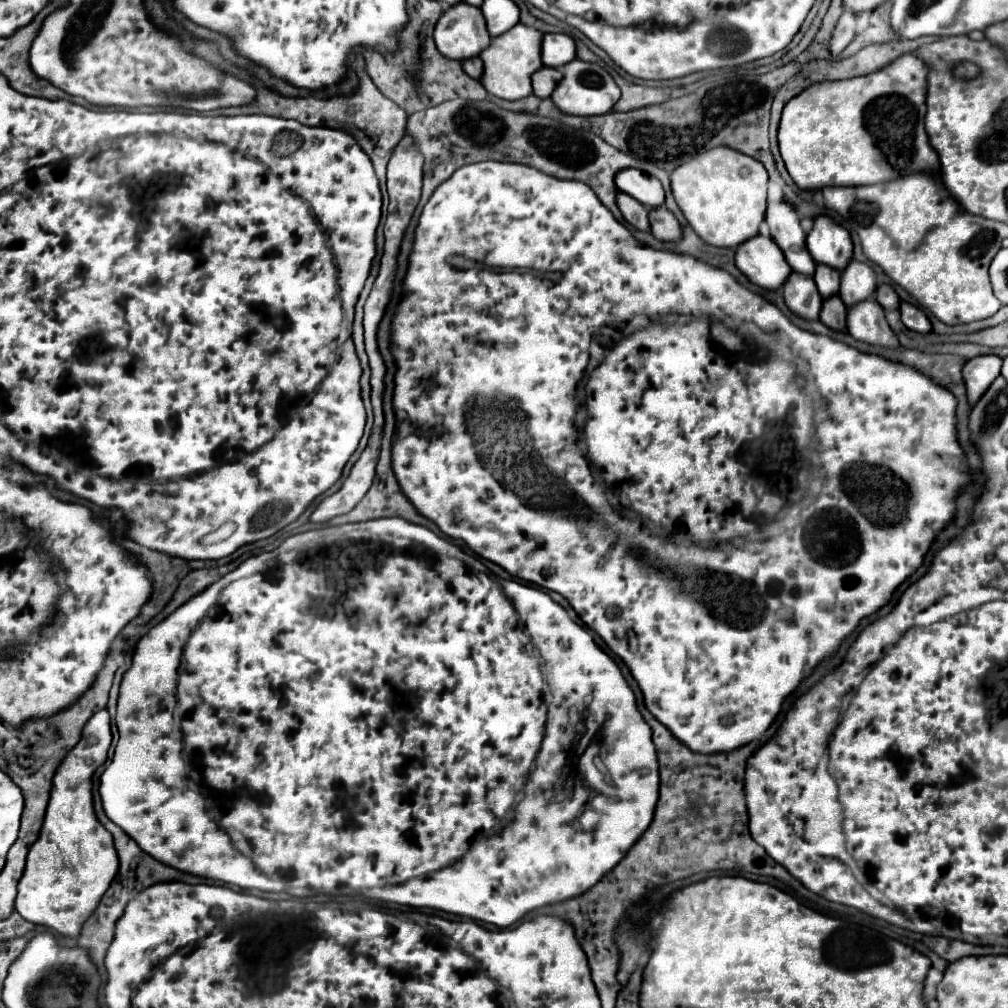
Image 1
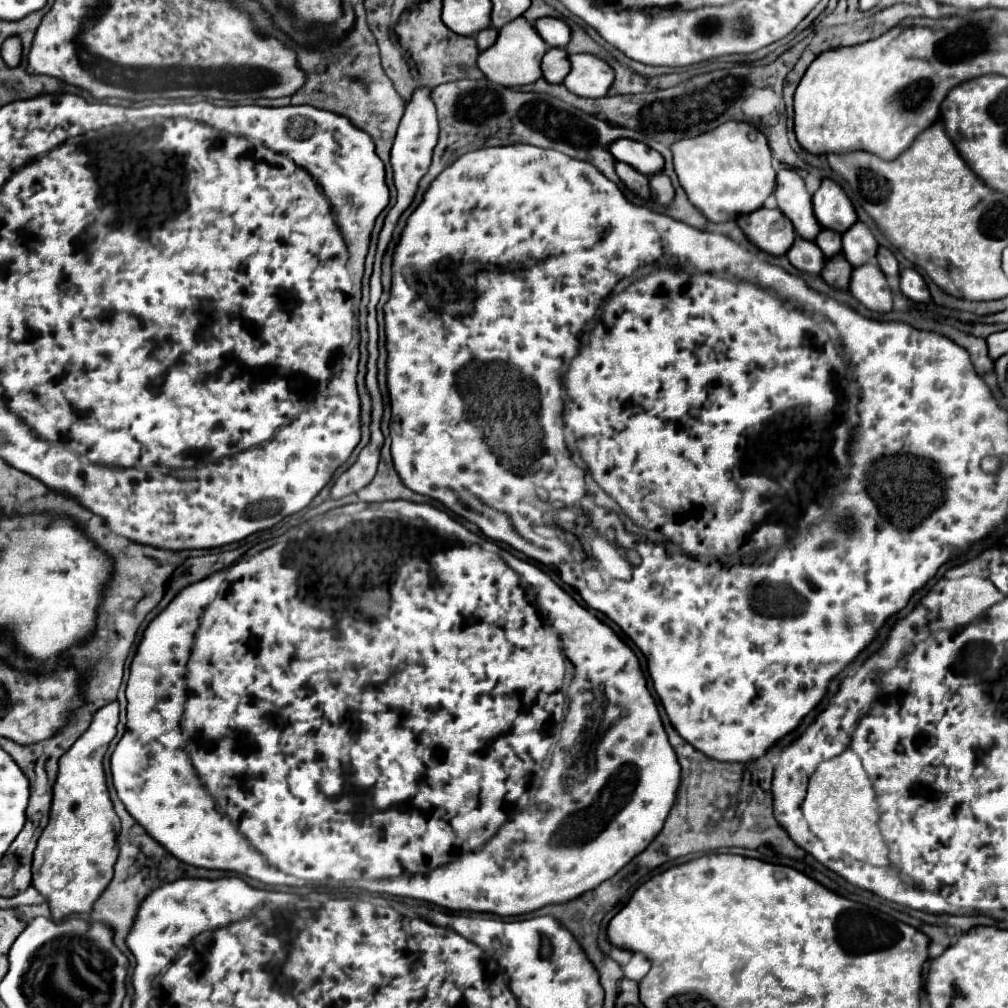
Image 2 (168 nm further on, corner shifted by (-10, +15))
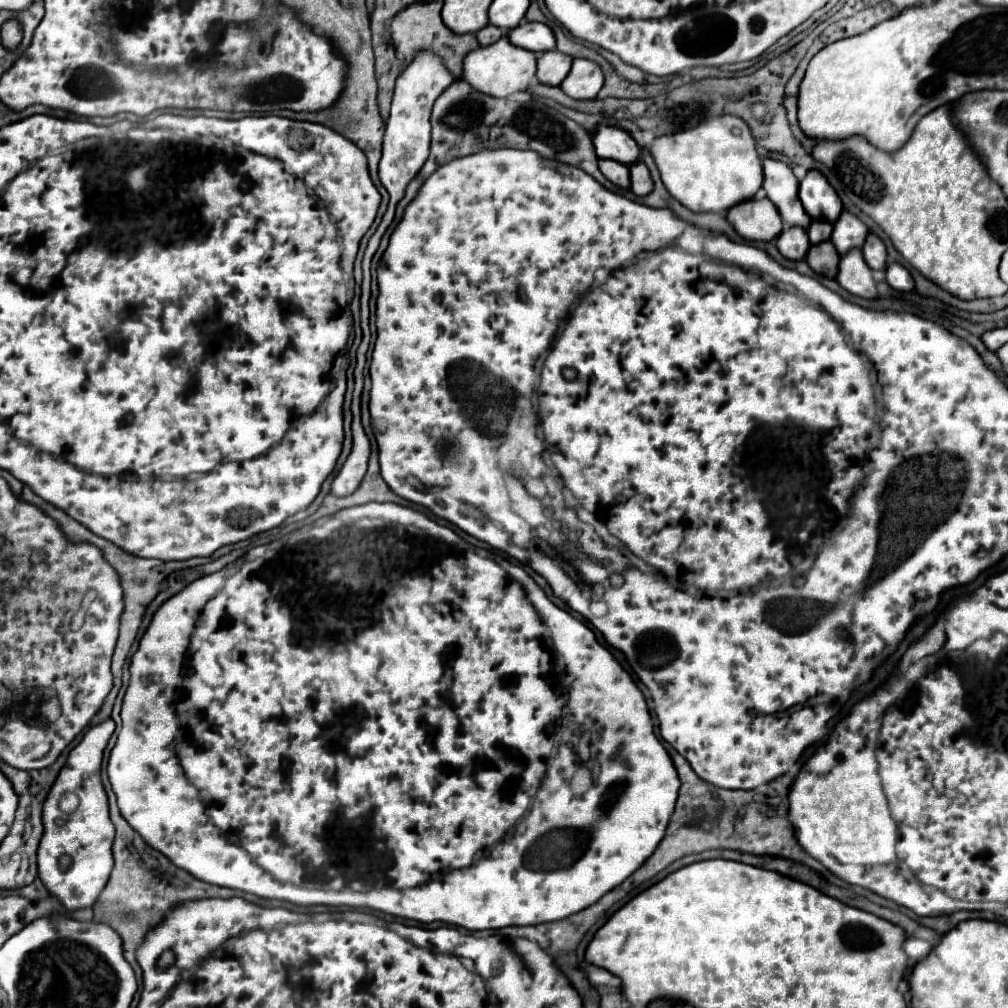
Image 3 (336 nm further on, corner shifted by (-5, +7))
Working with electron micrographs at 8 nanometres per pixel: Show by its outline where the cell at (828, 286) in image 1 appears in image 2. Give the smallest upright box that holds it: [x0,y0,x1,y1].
[816,229,840,257]

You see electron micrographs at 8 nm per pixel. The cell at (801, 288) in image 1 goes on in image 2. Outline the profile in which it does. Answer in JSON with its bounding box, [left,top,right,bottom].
[786,237,824,275]

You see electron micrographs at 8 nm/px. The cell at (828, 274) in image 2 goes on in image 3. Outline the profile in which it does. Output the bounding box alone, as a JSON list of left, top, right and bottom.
[807,241,839,279]

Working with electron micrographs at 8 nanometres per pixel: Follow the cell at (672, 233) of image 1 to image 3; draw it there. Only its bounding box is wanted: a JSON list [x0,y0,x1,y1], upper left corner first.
[631,161,653,197]

